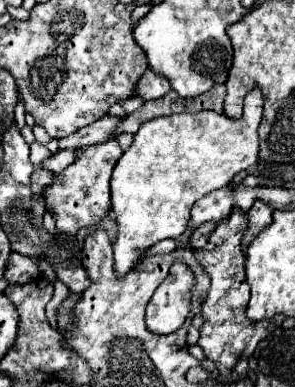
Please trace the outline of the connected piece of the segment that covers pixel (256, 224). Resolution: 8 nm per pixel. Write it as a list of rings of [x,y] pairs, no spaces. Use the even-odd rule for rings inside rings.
[[[257,201],[257,203],[251,207],[251,211],[247,213],[249,225],[247,225],[247,231],[245,231],[245,235],[243,235],[243,243],[241,243],[243,253],[245,253],[245,249],[249,247],[249,243],[257,237],[257,233],[259,233],[261,229],[265,229],[265,227],[273,221],[271,215],[273,215],[273,209],[271,209],[269,205],[261,203],[261,201]]]

